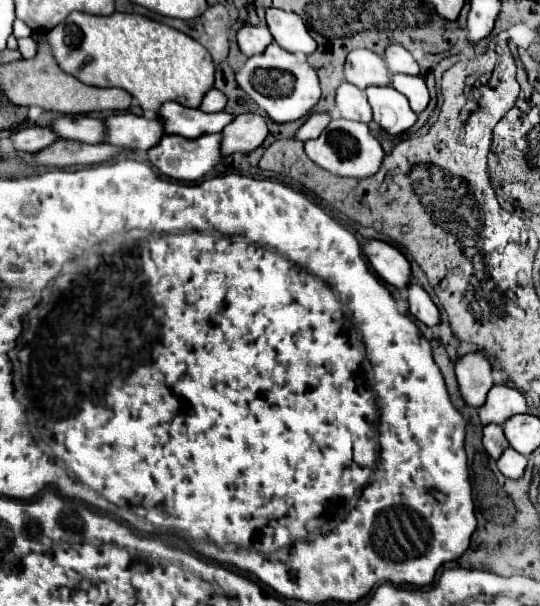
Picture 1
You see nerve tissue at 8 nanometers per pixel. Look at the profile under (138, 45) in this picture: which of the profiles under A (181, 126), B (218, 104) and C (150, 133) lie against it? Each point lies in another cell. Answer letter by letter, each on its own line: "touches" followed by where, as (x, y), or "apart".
A: touches (177, 103)
B: touches (204, 97)
C: touches (149, 117)

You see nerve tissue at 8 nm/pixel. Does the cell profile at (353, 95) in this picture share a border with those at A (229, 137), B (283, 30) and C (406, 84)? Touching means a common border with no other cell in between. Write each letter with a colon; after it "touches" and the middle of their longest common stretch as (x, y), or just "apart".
A: apart
B: apart
C: apart

